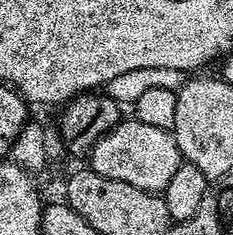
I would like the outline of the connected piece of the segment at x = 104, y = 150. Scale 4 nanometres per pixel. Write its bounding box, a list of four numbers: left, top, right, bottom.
[87,118,183,194]

